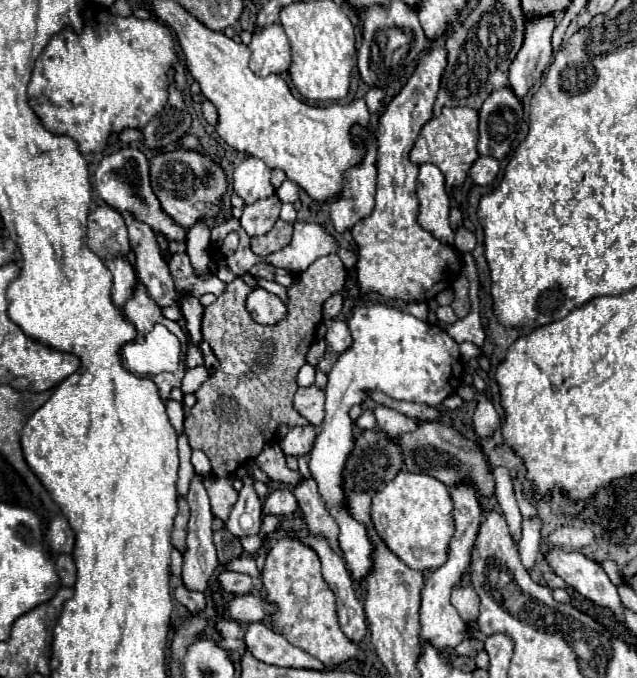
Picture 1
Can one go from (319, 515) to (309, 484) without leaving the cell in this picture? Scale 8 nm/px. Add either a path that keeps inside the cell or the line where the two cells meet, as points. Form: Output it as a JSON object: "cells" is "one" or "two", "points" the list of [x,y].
{"cells":"one","points":[[314,499]]}

